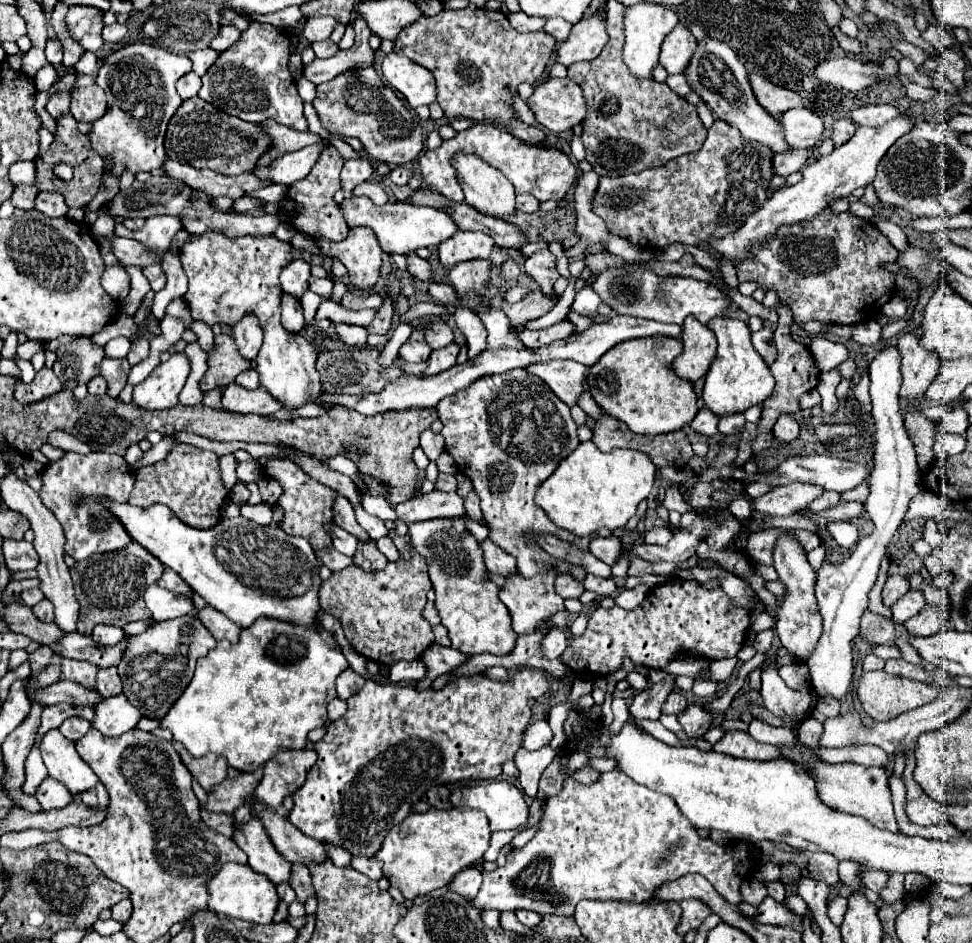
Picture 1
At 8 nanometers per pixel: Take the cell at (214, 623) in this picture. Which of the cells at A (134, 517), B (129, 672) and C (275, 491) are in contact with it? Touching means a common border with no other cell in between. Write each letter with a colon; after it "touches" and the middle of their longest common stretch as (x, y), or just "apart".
A: touches (225, 615)
B: touches (206, 628)
C: apart

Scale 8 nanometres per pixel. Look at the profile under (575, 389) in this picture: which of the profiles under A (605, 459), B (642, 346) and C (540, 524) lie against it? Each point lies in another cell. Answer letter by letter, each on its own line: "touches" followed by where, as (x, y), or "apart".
A: apart
B: touches (585, 379)
C: touches (549, 387)

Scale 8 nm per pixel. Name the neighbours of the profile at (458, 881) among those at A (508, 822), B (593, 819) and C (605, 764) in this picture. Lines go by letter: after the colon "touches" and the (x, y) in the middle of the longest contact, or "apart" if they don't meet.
A: apart
B: touches (480, 886)
C: apart

